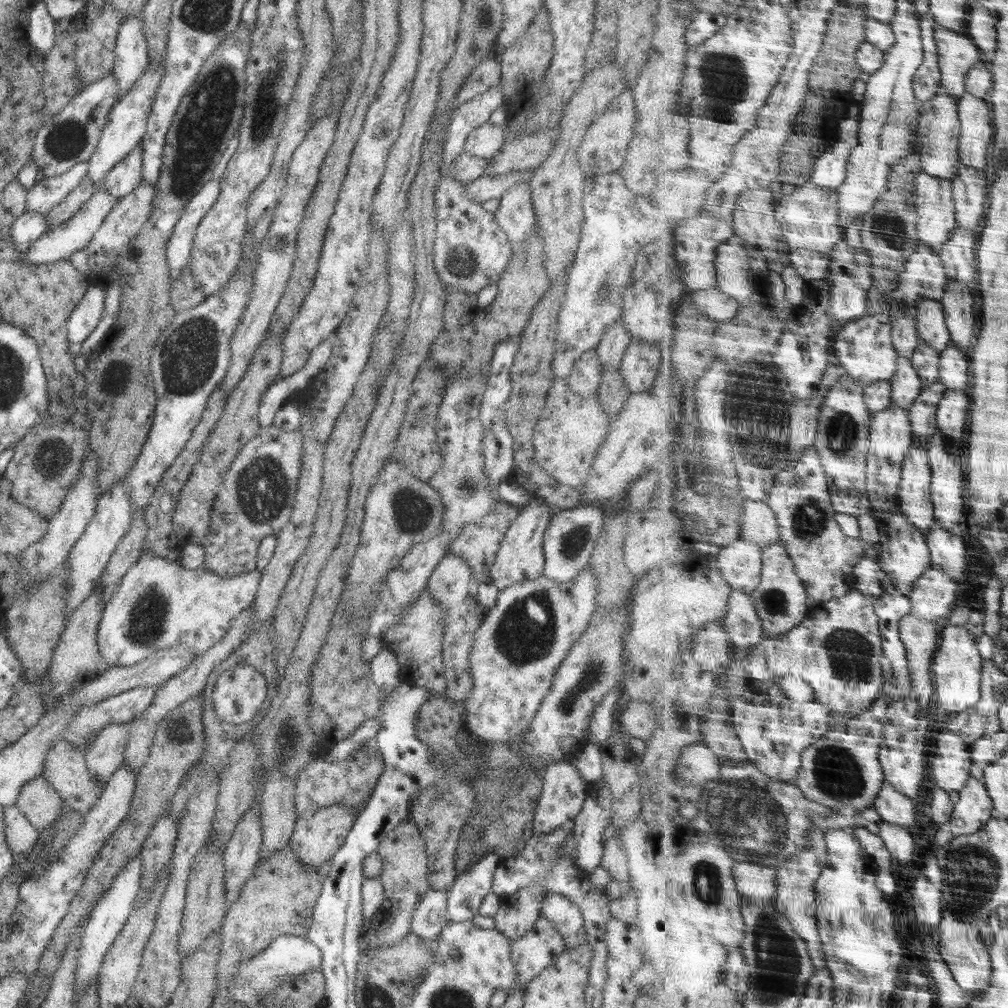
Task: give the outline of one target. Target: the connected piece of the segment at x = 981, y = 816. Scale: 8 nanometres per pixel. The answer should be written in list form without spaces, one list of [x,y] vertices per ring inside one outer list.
[[[971,778],[960,795],[952,820],[943,826],[955,837],[980,832],[994,818],[997,809],[986,781]]]

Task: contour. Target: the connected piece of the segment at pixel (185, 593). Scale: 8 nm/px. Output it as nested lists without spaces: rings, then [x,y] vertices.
[[[142,552],[129,568],[125,578],[122,578],[122,584],[116,588],[114,596],[110,597],[103,607],[97,632],[100,654],[109,668],[138,664],[162,649],[181,649],[183,652],[193,650],[201,655],[215,642],[220,642],[230,630],[231,621],[253,604],[260,586],[260,578],[261,573],[257,569],[232,578],[218,578],[204,567],[186,570],[177,560],[169,561],[156,553]]]

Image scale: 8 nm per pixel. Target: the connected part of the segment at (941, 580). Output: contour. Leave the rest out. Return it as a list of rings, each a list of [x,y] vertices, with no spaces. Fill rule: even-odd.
[[[932,566],[918,580],[911,598],[911,612],[918,618],[945,623],[953,612],[958,594],[958,581],[949,571]]]

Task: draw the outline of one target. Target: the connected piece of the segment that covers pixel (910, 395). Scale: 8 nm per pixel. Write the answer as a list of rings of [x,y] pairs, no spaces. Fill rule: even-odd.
[[[901,357],[896,376],[891,379],[893,382],[893,404],[911,409],[917,398],[925,388],[921,374],[913,365],[912,358]]]

